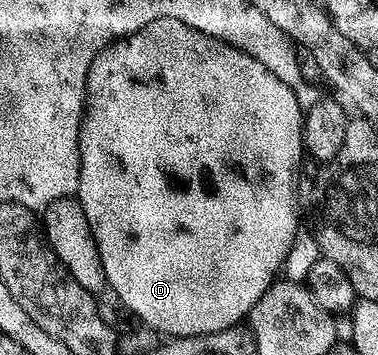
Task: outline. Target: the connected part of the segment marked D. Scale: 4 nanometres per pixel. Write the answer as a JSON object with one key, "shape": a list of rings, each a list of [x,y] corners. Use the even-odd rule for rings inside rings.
{"shape":[[[174,18],[151,20],[151,24],[139,28],[139,32],[103,48],[103,52],[99,52],[91,64],[85,92],[85,118],[81,121],[81,142],[77,146],[81,163],[75,197],[87,215],[87,224],[91,224],[91,236],[95,236],[99,260],[103,260],[108,289],[113,289],[114,296],[141,321],[138,323],[142,327],[161,336],[169,334],[165,336],[170,339],[214,334],[232,330],[244,323],[251,308],[259,304],[259,296],[263,296],[263,292],[267,292],[267,288],[278,281],[287,260],[287,252],[291,252],[291,244],[299,229],[297,169],[303,159],[303,111],[299,100],[295,100],[295,92],[291,92],[291,88],[287,88],[279,76],[271,76],[271,72],[267,72],[259,60]]]}

